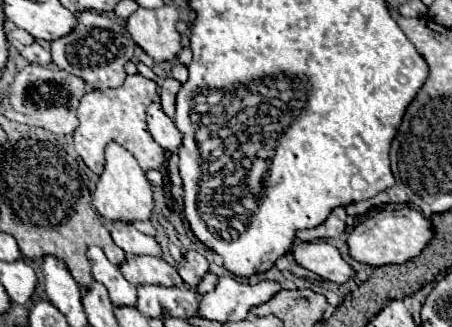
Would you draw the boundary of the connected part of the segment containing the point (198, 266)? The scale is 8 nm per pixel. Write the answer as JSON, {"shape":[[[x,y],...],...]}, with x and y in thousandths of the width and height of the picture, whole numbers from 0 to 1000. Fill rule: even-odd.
{"shape":[[[416,768],[407,774],[407,798],[394,810],[394,835],[407,853],[407,865],[434,878],[447,859],[447,847],[460,835],[460,798],[438,768]]]}

